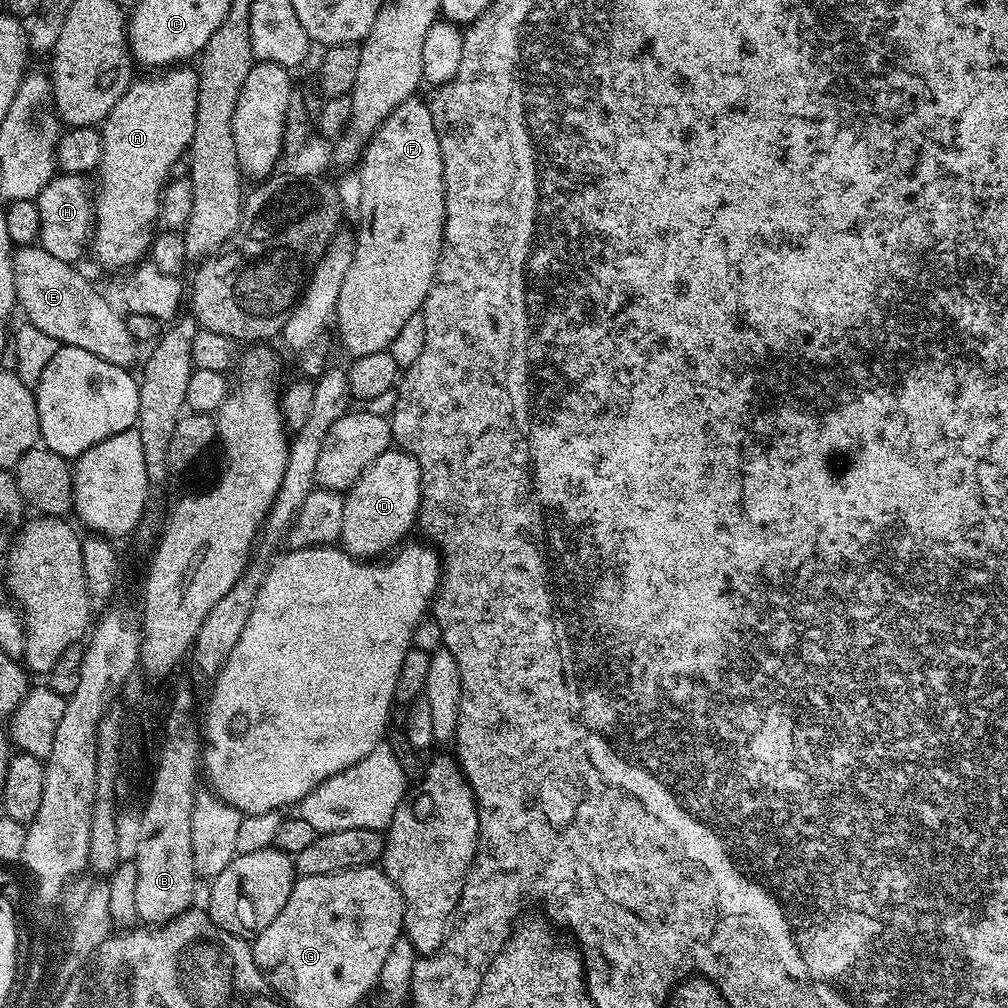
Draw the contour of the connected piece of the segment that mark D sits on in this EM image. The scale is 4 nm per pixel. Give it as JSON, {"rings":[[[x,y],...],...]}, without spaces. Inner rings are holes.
{"rings":[[[412,453],[406,458],[374,458],[374,462],[363,471],[352,487],[344,496],[342,514],[342,530],[340,531],[340,544],[345,552],[355,556],[356,559],[370,560],[382,553],[395,542],[401,543],[404,537],[417,523],[421,504],[421,478],[420,464]]]}

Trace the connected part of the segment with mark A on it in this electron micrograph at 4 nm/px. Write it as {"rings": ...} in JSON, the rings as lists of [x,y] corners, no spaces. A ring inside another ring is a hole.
{"rings":[[[176,66],[152,74],[149,80],[133,79],[126,94],[118,98],[114,110],[100,128],[102,156],[98,169],[100,189],[94,192],[94,227],[90,252],[104,268],[128,268],[141,263],[149,255],[152,238],[160,219],[160,193],[173,175],[172,167],[189,151],[194,138],[194,118],[198,110],[199,71],[192,66]]]}

